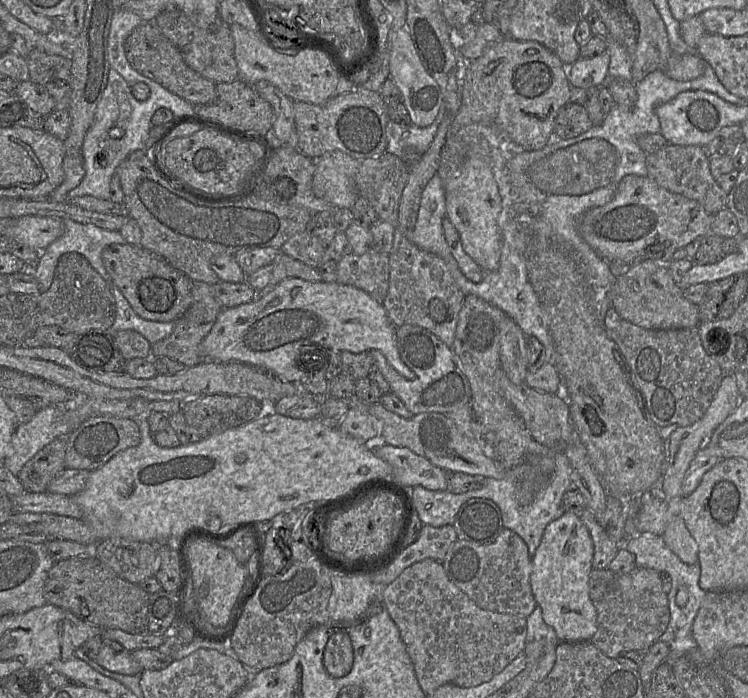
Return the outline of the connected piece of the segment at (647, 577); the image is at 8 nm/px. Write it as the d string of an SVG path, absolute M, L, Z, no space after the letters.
M636 567L627 574L617 574L608 568L592 569L589 596L597 611L597 630L590 642L614 659L623 651L648 650L660 639L670 621L663 581L662 575L651 568Z

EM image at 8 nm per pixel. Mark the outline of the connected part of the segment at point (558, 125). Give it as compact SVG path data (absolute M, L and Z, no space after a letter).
M567 103L562 106L554 124L554 138L571 139L581 135L593 126L582 104Z

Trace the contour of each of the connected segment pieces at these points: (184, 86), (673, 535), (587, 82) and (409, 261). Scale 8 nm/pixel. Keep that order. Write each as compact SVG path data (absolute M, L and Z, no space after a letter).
M142 22L137 26L126 39L124 50L128 62L138 73L160 84L190 104L209 105L216 100L216 84L188 67L181 52L153 22Z
M681 517L674 518L661 536L682 562L689 565L699 562L697 542Z
M607 52L592 58L579 58L567 68L570 85L584 89L604 85L608 80L609 62Z
M398 228L389 253L389 291L383 302L389 319L396 327L419 326L452 349L459 312L465 295L457 286L446 262L412 243Z

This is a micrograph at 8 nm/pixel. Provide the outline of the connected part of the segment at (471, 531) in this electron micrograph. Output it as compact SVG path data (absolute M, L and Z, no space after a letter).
M480 498L465 502L452 526L459 540L482 545L493 542L504 528L500 509L495 502Z

